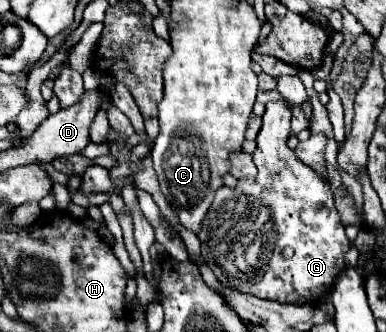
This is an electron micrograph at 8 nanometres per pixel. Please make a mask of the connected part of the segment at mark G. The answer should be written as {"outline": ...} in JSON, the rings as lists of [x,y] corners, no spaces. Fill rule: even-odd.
{"outline":[[[272,100],[266,104],[266,112],[264,112],[264,124],[262,124],[262,130],[256,138],[258,142],[258,148],[254,152],[254,164],[258,168],[258,176],[254,180],[238,180],[238,186],[236,188],[228,188],[228,186],[222,186],[218,192],[216,192],[216,198],[210,206],[210,212],[206,214],[206,222],[202,222],[202,232],[198,234],[200,242],[202,242],[202,258],[204,262],[212,268],[212,272],[216,274],[216,278],[234,288],[234,290],[240,290],[240,292],[246,292],[246,294],[254,294],[258,298],[264,298],[264,300],[276,300],[276,302],[286,302],[286,304],[318,304],[320,300],[324,300],[328,294],[330,294],[330,288],[334,286],[334,280],[344,272],[346,264],[344,264],[344,254],[346,250],[350,248],[350,240],[346,238],[344,234],[344,226],[340,222],[340,216],[334,208],[334,194],[330,190],[330,186],[326,186],[324,178],[320,178],[310,166],[302,164],[294,150],[288,148],[286,140],[290,136],[290,118],[292,118],[292,106],[284,100]]]}

